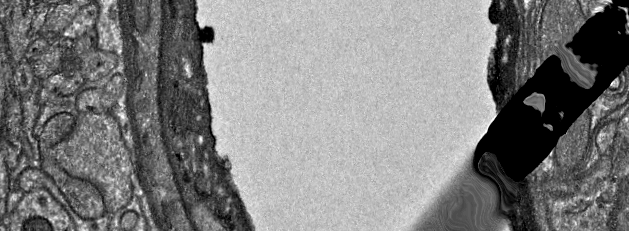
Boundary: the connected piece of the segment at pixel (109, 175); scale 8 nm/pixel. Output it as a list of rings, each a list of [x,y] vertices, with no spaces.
[[[79,113],[71,134],[52,148],[52,158],[71,177],[88,181],[99,189],[106,214],[112,215],[130,202],[131,156],[119,124],[110,113]]]

